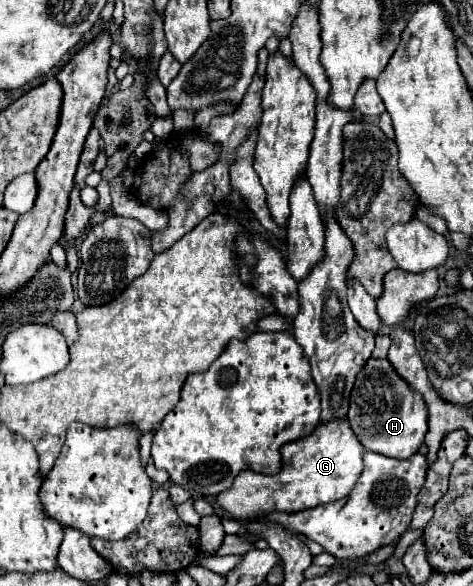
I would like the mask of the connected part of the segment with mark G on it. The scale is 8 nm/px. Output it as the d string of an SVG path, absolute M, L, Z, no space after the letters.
M347 422L319 424L311 436L289 442L281 448L283 466L277 474L261 474L243 470L233 486L217 494L217 504L237 520L265 520L273 512L295 514L319 504L345 498L363 472L361 454L365 448L359 444Z

